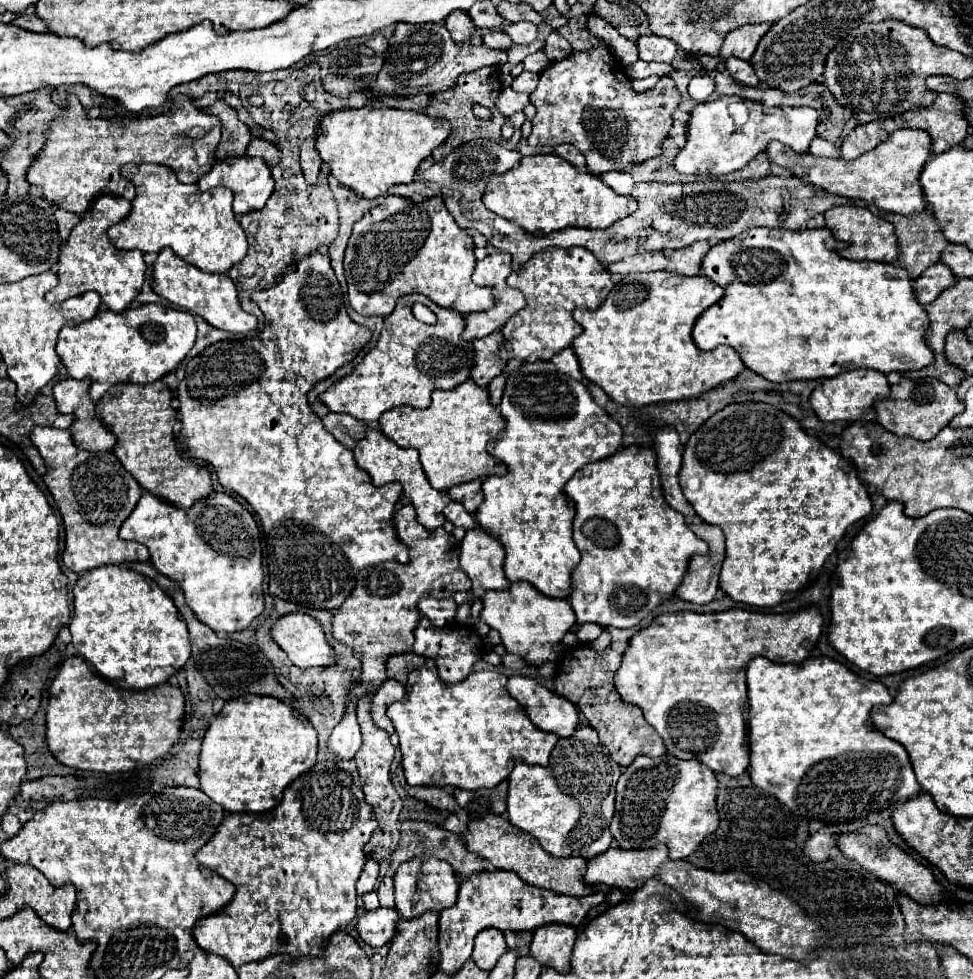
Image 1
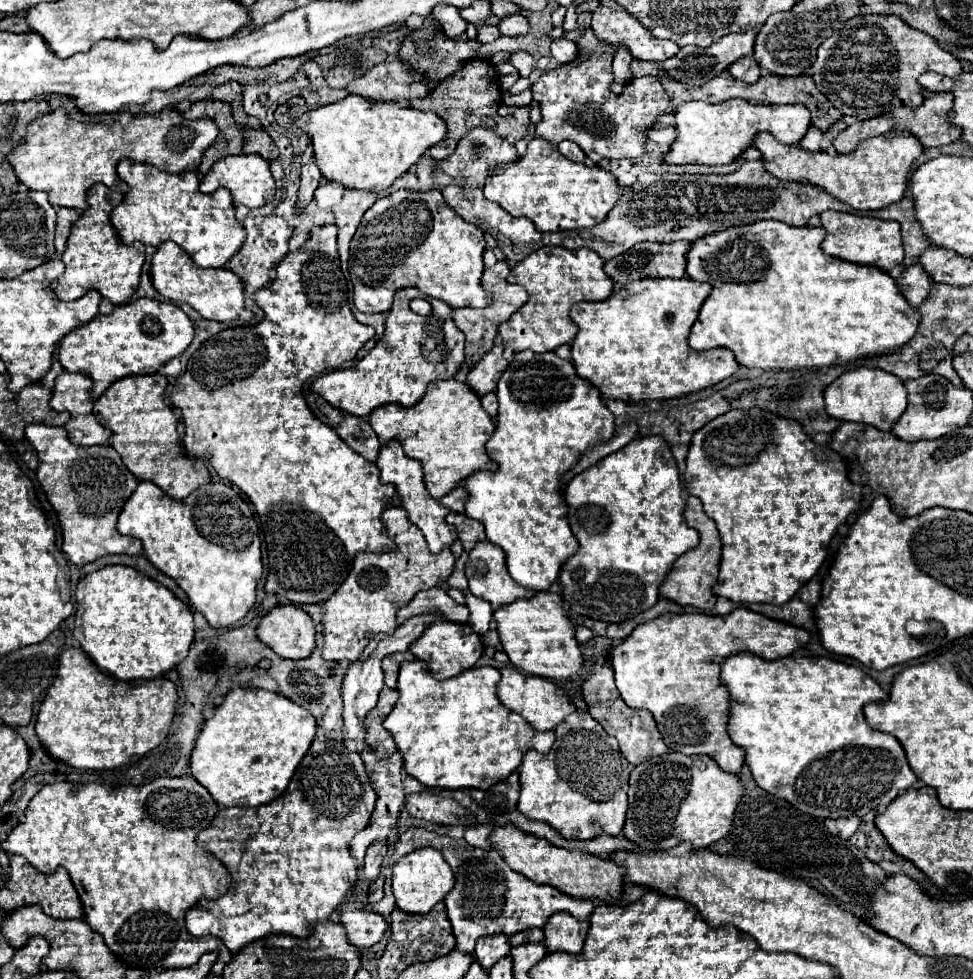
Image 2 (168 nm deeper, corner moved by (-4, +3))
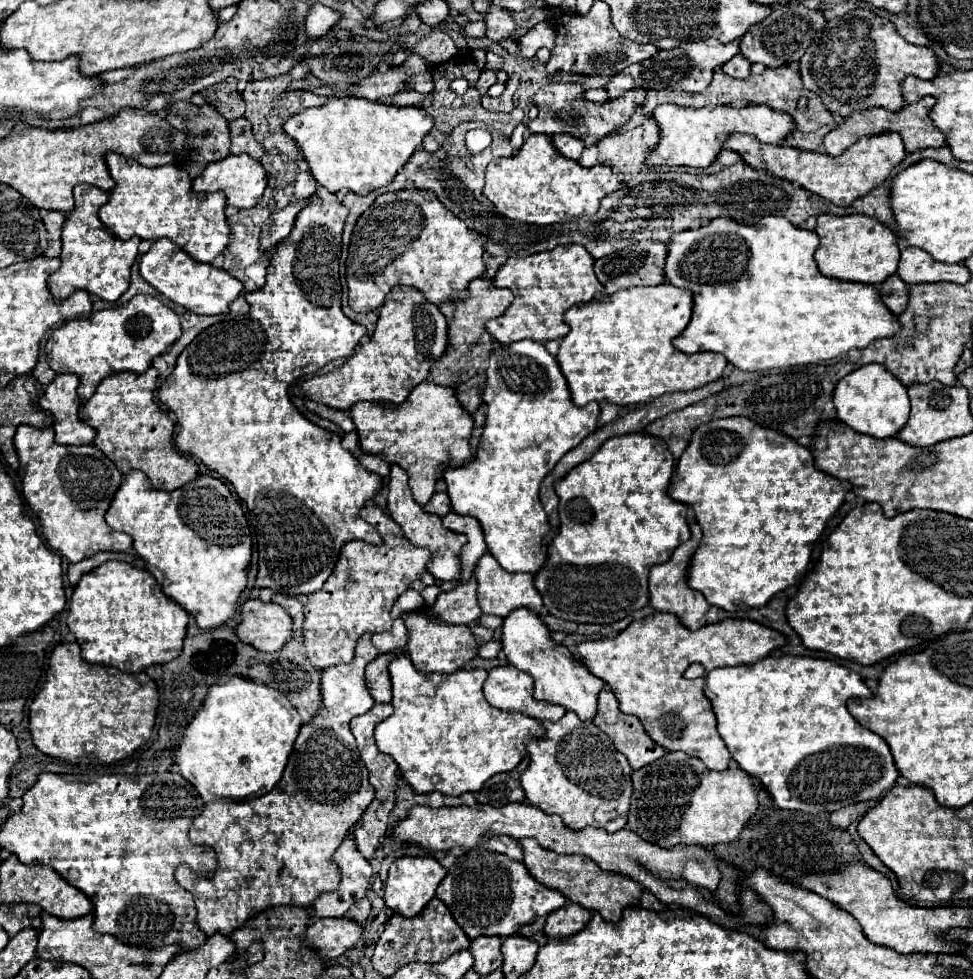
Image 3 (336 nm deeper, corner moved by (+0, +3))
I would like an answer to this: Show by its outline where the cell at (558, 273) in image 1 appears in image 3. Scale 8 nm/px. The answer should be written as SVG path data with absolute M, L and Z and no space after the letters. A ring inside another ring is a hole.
M579 244L557 246L549 252L533 254L527 258L509 258L495 274L493 284L497 288L513 290L515 300L503 316L487 322L487 332L503 346L519 340L535 340L547 344L549 340L567 336L569 328L563 322L565 310L569 310L573 304L589 302L603 292L603 284L599 284L593 272L593 264L595 260L591 254Z

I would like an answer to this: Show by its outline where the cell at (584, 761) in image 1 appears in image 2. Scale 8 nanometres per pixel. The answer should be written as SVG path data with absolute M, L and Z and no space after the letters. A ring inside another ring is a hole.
M575 710L555 728L555 744L549 754L529 750L519 766L521 798L517 810L531 820L551 824L561 836L587 840L599 834L617 836L627 814L627 788L631 764L619 752L617 740L591 718L589 712Z

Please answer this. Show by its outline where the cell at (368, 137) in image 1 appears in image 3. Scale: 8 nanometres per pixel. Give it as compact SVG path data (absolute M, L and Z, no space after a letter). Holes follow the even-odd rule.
M333 96L325 106L307 108L283 124L283 130L301 146L311 174L323 188L329 192L345 188L355 194L387 186L431 128L433 118L423 108L387 106L355 96Z

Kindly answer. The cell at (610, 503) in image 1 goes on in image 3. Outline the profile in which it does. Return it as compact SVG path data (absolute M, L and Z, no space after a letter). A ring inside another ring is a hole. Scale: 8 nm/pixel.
M623 434L609 438L589 460L555 484L561 528L547 550L545 566L535 576L535 588L553 616L573 622L613 624L649 604L647 576L651 566L667 562L673 550L691 538L687 506L669 496L673 468L675 460L663 442L647 434Z

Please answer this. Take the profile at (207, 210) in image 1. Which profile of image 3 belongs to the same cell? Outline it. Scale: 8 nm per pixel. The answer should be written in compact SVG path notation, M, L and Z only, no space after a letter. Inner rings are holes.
M109 152L107 168L115 180L115 188L111 190L109 202L99 210L99 218L117 238L127 240L131 236L139 236L149 242L169 238L197 262L213 262L229 244L231 226L225 216L227 202L223 192L199 196L191 188L189 174L174 164L147 168Z

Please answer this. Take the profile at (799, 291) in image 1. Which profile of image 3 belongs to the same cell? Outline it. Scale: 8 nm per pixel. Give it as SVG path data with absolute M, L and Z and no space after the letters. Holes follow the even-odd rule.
M765 216L765 218L761 218L759 224L753 224L753 226L739 224L729 218L715 218L697 230L685 230L685 232L675 234L669 244L669 254L667 254L667 268L665 268L667 282L675 284L679 288L691 290L695 304L693 304L693 316L691 316L689 326L673 340L673 346L685 354L695 354L695 352L703 352L703 350L721 352L739 370L771 370L771 368L787 368L787 366L799 366L799 364L817 364L823 360L837 358L851 348L865 348L875 340L895 336L901 330L901 324L899 324L897 316L893 312L889 312L889 308L881 302L877 286L861 284L861 282L845 282L845 280L823 276L819 272L815 256L813 256L817 246L819 246L819 236L813 230L803 230L803 228L791 226L789 220L783 216Z

